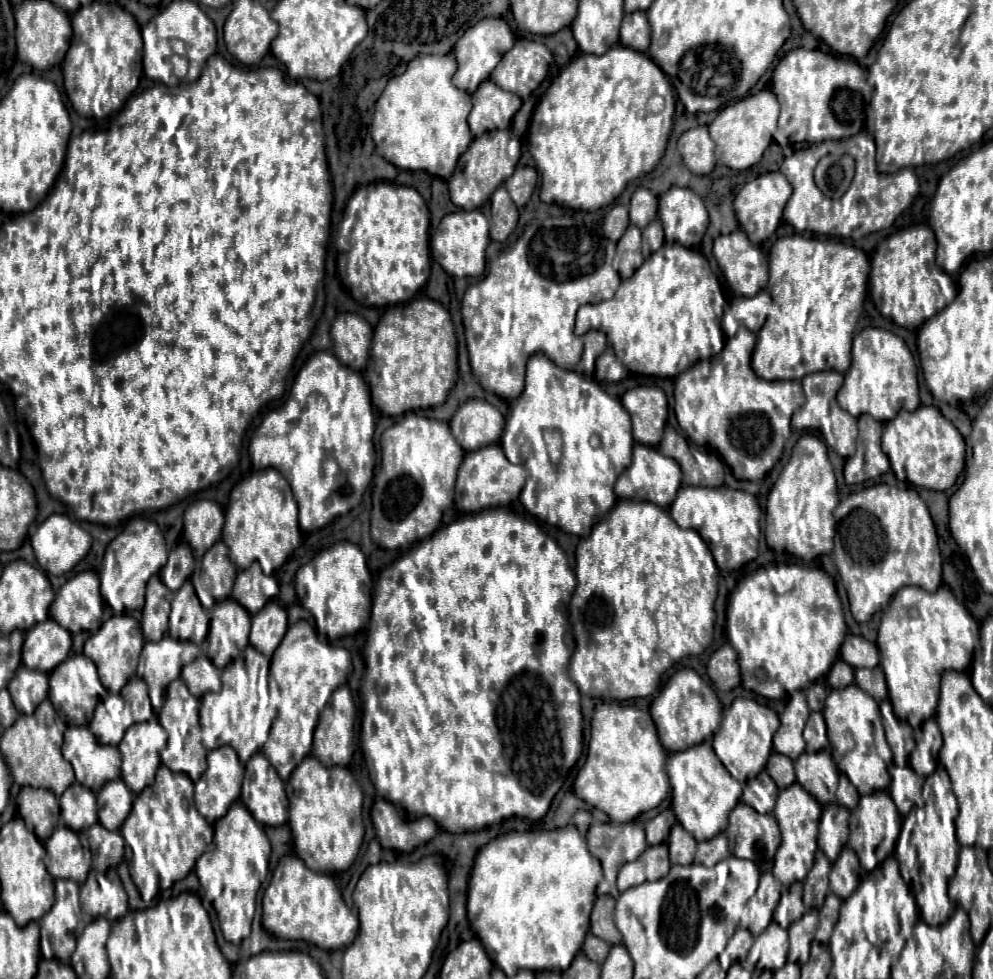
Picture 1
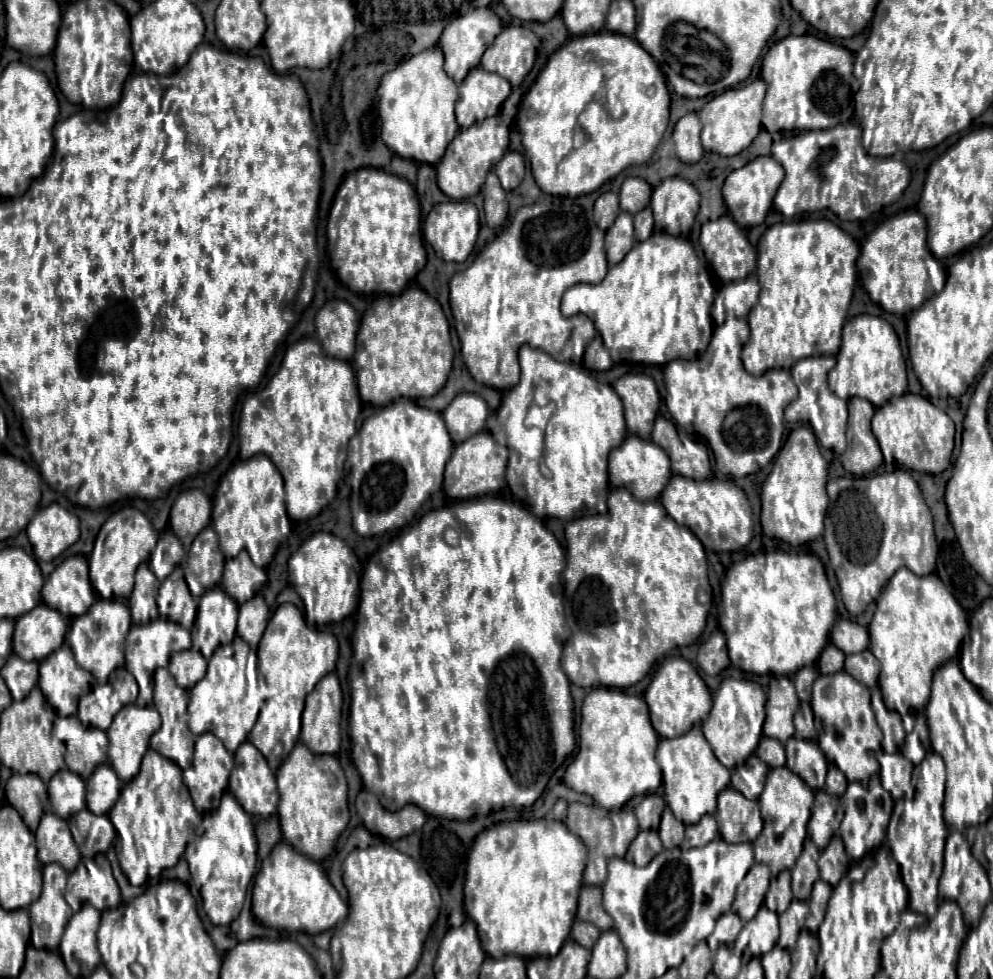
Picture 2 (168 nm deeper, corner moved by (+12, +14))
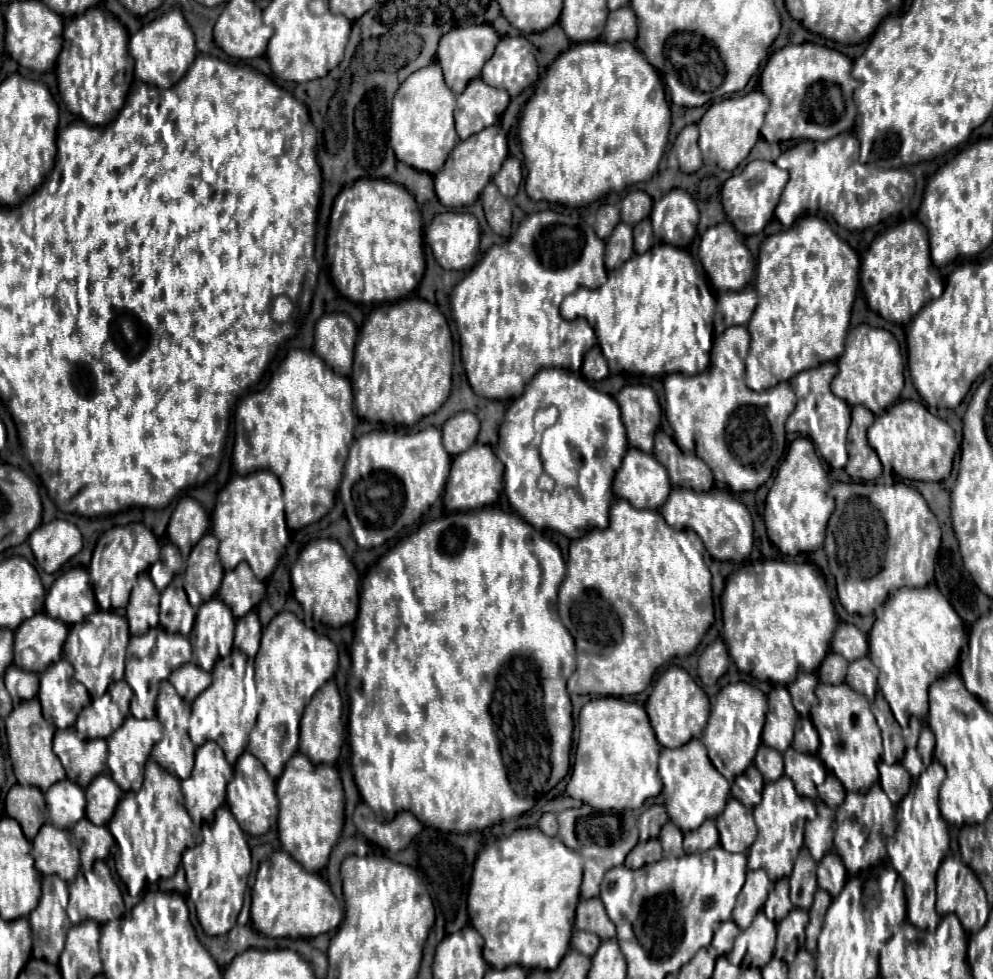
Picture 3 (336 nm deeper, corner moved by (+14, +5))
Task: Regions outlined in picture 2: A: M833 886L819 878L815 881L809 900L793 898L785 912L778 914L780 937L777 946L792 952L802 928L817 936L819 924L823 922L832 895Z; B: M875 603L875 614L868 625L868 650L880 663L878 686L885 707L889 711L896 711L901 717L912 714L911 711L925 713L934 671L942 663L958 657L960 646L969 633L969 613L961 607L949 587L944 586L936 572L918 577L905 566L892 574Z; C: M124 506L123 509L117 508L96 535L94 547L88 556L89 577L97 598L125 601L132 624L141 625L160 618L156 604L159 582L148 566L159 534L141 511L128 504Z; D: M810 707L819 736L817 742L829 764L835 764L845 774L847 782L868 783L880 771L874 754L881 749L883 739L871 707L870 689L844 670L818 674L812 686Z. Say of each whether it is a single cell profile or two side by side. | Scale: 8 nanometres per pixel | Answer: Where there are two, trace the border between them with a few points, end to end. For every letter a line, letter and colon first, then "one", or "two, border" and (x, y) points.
A: two, border (808, 900), (809, 912), (805, 918), (804, 927)
B: one
C: two, border (147, 562), (143, 561), (135, 570), (133, 588), (126, 602)
D: one

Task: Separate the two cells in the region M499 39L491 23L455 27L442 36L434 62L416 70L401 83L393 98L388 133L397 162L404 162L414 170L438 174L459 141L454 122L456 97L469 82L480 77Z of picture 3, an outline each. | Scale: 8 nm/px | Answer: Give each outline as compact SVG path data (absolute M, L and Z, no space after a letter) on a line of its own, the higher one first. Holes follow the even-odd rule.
M491 23L466 24L466 26L455 27L442 36L435 60L442 68L445 83L456 97L464 92L469 82L480 77L482 68L493 56L499 39L500 35L491 27Z
M438 61L410 74L395 93L390 112L388 137L397 162L404 162L414 170L438 174L459 141L454 111L456 96L445 83Z

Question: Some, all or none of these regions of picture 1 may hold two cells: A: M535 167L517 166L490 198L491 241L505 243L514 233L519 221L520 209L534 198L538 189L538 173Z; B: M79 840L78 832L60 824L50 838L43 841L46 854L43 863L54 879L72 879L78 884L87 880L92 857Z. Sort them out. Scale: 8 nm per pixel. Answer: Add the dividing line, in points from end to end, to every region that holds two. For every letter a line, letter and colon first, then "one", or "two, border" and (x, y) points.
A: two, border (504, 184), (503, 186), (510, 198), (519, 209)
B: one

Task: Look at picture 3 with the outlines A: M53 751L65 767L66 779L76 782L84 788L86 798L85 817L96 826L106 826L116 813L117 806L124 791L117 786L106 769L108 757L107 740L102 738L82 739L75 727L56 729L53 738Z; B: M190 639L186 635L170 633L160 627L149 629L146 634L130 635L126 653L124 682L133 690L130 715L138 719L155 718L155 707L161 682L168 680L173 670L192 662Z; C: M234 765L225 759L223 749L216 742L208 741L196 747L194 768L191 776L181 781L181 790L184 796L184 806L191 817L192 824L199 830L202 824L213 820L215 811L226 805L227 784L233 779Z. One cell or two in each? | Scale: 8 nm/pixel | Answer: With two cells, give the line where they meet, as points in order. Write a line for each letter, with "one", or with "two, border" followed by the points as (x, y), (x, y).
A: two, border (106, 772), (99, 773), (86, 786), (86, 789)
B: one
C: one

